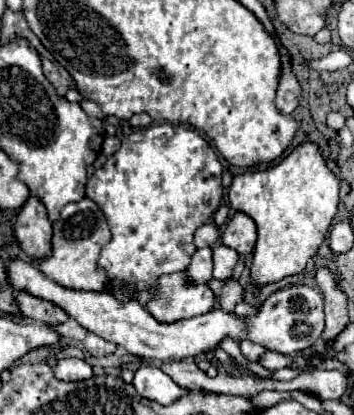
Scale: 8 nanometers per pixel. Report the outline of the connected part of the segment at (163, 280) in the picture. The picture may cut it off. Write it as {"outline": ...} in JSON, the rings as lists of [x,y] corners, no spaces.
{"outline":[[[187,269],[161,275],[157,285],[149,287],[155,295],[145,303],[145,309],[159,323],[175,323],[195,315],[209,313],[215,305],[215,295],[207,283],[191,283]]]}

